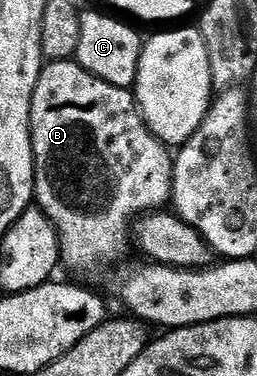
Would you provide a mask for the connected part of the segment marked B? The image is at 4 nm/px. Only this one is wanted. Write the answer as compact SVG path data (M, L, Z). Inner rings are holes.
M77 61L51 62L43 65L42 74L38 77L38 87L34 89L32 96L30 135L34 149L34 202L37 209L43 210L48 216L48 220L54 224L58 233L61 261L70 270L94 270L97 268L98 262L100 265L106 266L109 262L124 257L126 249L131 249L132 246L132 223L135 219L147 212L161 210L171 201L170 193L174 183L174 158L163 142L147 130L142 112L138 109L137 97L130 90L116 88L112 84L92 76L83 66L79 66Z

